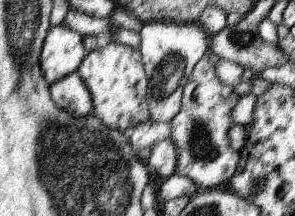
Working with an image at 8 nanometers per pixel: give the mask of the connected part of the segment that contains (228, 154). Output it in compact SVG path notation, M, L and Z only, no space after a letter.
M209 50L196 62L186 86L182 88L181 110L171 120L172 130L170 138L175 142L178 160L175 174L188 177L194 181L199 190L216 188L237 172L238 158L236 152L230 148L229 126L233 123L231 112L237 103L239 95L233 87L226 86L216 78L214 66L208 60Z

